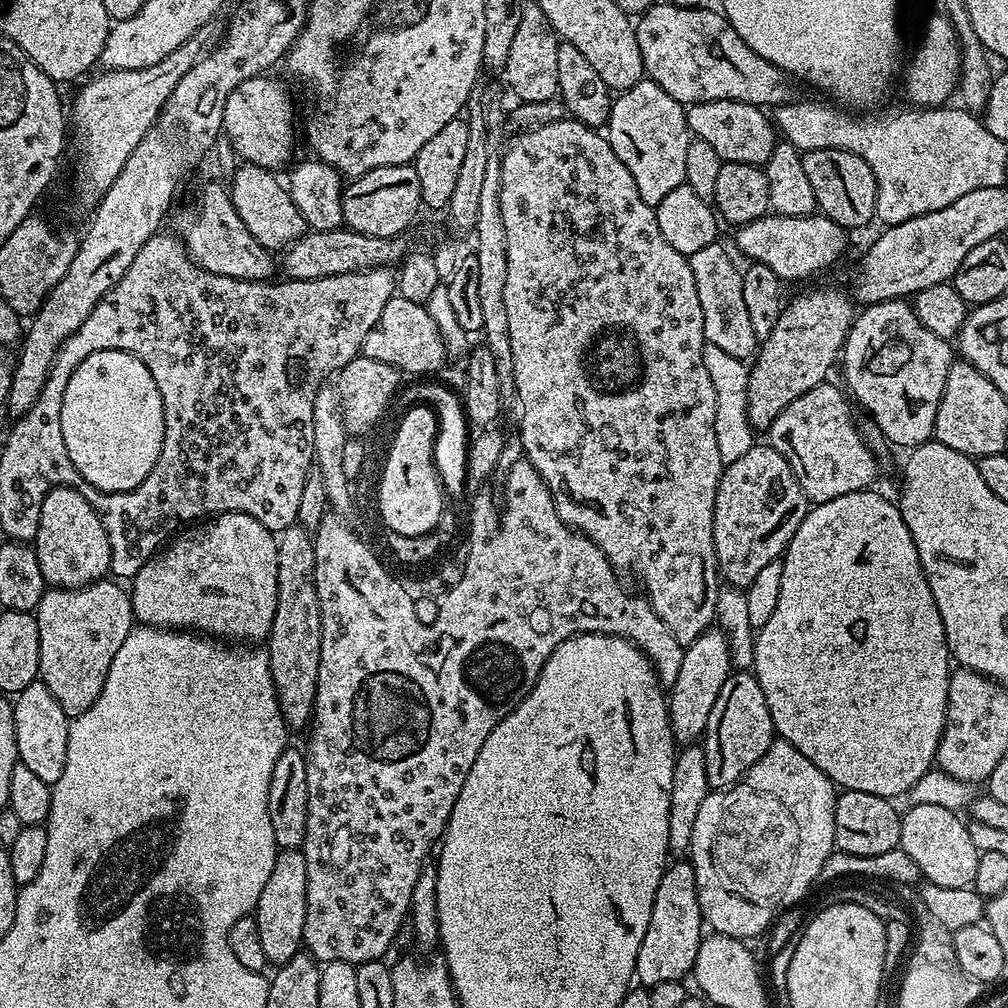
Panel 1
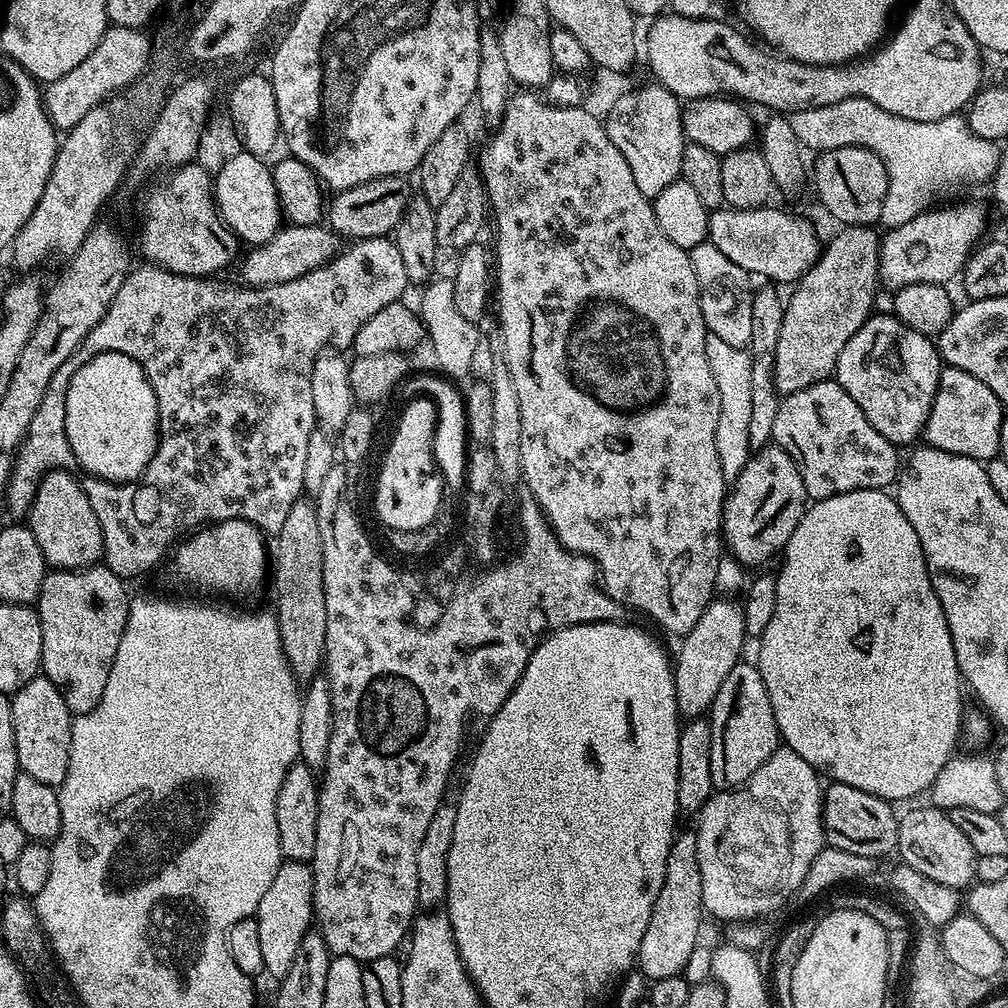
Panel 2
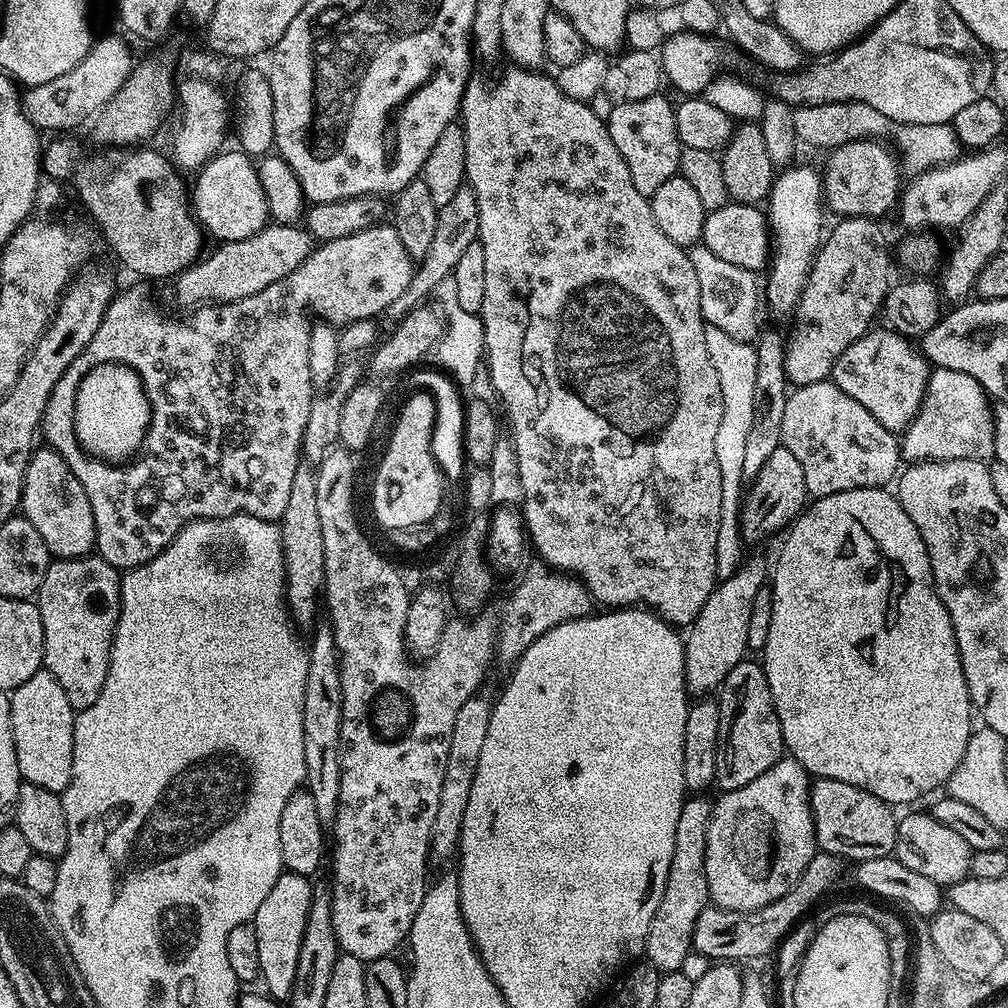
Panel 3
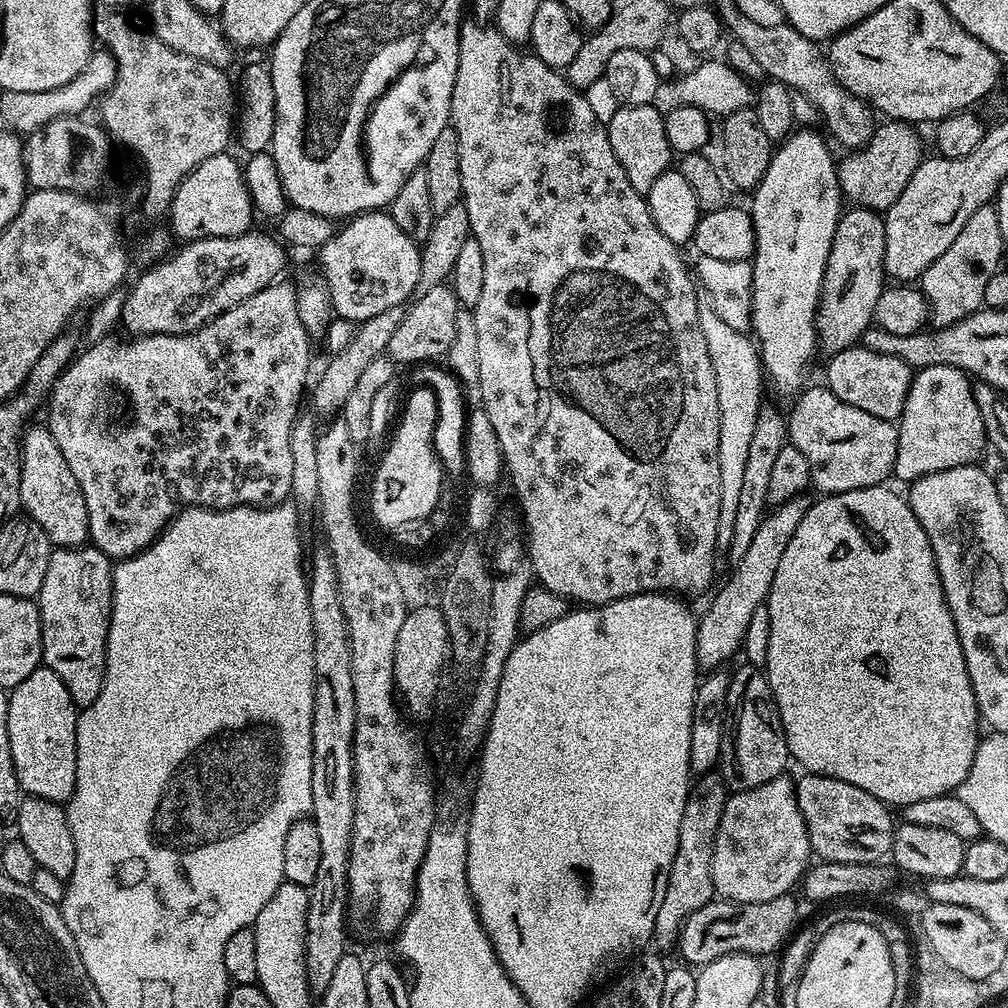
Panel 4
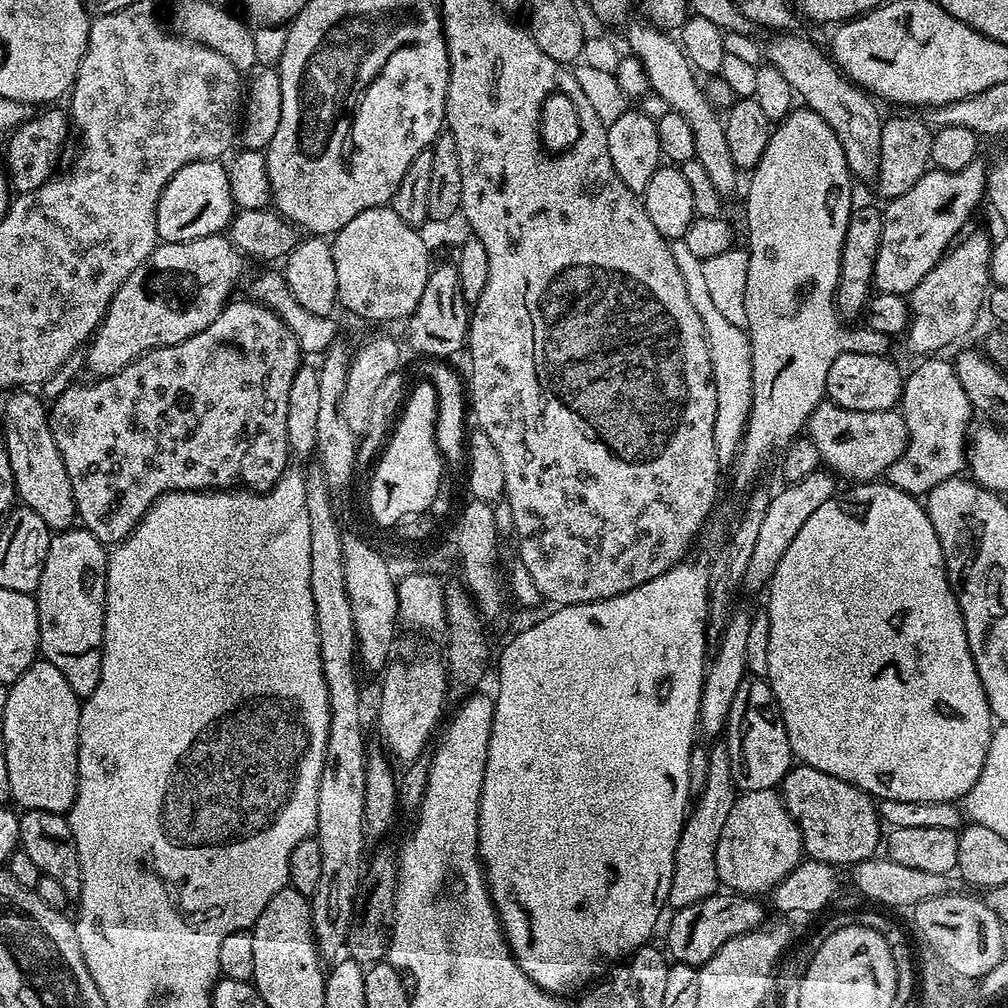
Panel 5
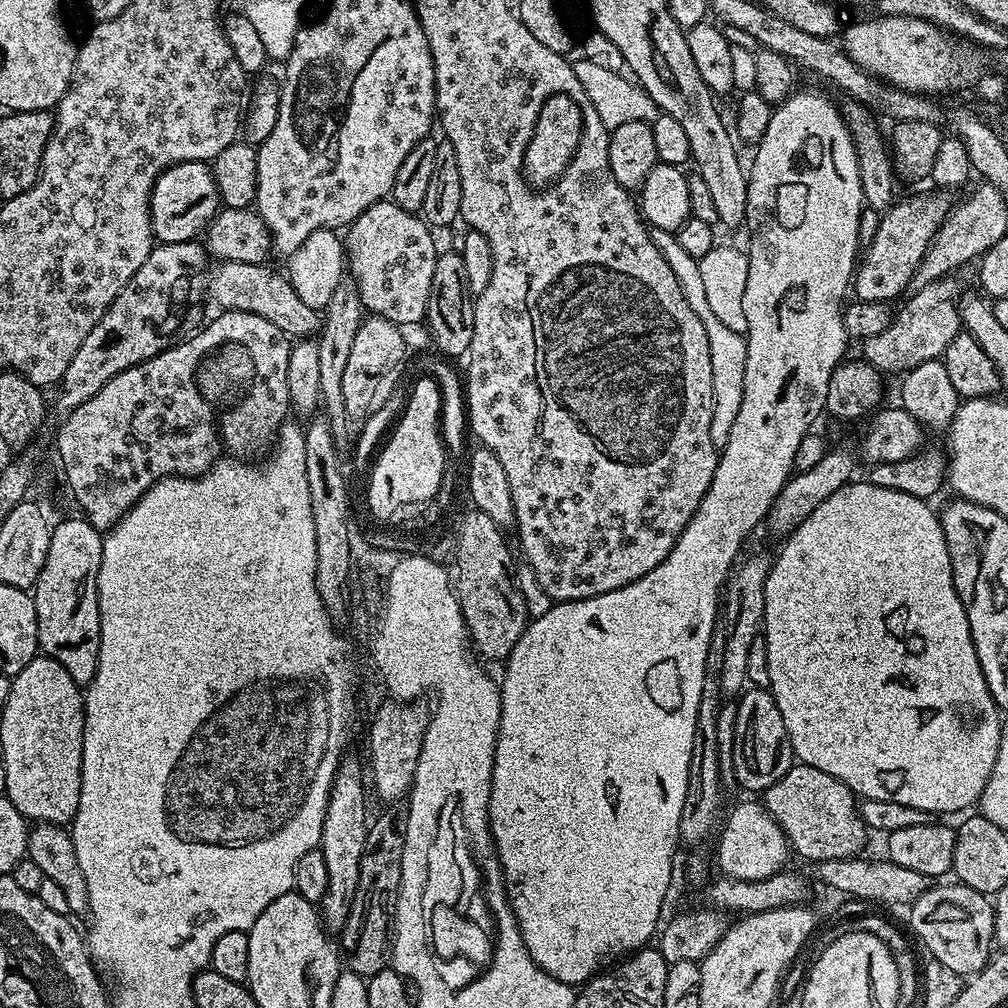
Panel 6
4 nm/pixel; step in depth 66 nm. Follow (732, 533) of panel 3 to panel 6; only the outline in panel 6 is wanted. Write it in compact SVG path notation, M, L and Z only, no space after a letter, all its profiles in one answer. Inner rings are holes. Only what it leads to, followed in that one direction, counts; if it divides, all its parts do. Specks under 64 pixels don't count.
M651 229L654 246L670 262L670 270L674 270L674 278L678 278L678 286L682 286L682 294L686 302L690 302L690 310L698 314L702 326L706 326L706 342L710 342L710 378L714 382L714 418L710 422L710 438L719 450L726 446L730 438L730 426L734 426L734 418L738 418L738 409L742 407L742 390L746 382L746 350L748 341L745 333L730 330L730 326L722 326L718 314L710 307L706 298L706 286L702 283L700 262L686 254L677 233L666 230Z

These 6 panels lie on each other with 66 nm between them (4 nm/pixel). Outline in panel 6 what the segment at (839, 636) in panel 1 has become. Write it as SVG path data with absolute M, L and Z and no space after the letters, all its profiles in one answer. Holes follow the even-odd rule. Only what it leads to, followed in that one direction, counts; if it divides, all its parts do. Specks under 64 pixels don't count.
M867 482L856 483L846 483L842 486L842 490L830 494L830 498L826 498L826 502L822 502L822 506L818 506L818 510L814 510L814 514L807 516L781 543L784 545L781 546L780 553L775 553L772 569L766 578L766 590L764 591L766 606L764 607L764 627L762 629L762 638L766 642L766 658L770 666L768 688L774 702L778 702L778 711L782 713L782 722L786 722L786 734L790 738L792 755L799 763L814 766L814 770L822 770L822 774L830 774L830 778L838 778L838 782L845 784L847 788L856 793L857 797L866 800L902 802L902 806L914 806L914 810L926 810L933 814L960 811L960 813L963 813L968 810L963 810L963 808L968 808L971 804L973 807L979 801L980 795L986 789L987 780L994 770L994 762L999 748L1002 709L994 702L994 698L990 694L990 686L986 686L986 678L982 674L982 666L978 662L978 650L974 650L974 638L970 634L970 622L966 618L962 598L958 598L958 590L954 586L950 550L946 546L946 538L942 534L937 509L935 507L932 509L933 505L929 501L919 500L910 494L902 494L898 490L886 490L882 486L874 486Z

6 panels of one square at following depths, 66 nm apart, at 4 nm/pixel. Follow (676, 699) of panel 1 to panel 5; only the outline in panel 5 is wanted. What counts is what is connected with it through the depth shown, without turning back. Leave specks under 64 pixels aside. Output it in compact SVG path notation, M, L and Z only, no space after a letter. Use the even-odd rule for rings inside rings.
M817 470L806 474L793 484L785 483L784 489L780 493L773 495L763 516L763 523L759 530L759 537L755 540L754 554L750 557L749 566L746 568L743 587L763 589L768 581L772 579L774 570L778 570L778 562L782 562L782 554L786 554L786 549L790 547L790 542L794 542L798 530L802 530L806 518L822 506L831 496L837 495L837 477L827 470Z

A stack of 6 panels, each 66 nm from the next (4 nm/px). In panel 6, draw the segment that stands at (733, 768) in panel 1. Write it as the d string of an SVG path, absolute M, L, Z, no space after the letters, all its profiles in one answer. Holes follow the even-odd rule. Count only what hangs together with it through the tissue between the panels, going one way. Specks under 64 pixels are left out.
M749 687L736 700L738 718L734 721L734 770L736 783L742 789L749 788L752 794L763 793L764 789L774 786L786 770L794 763L790 738L786 734L786 722L782 722L782 713L778 711L778 702L774 702L768 688Z

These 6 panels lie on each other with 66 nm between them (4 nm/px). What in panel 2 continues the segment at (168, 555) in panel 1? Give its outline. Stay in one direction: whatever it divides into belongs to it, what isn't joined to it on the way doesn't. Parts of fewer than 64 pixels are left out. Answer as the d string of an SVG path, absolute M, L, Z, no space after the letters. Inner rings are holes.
M245 520L213 522L193 531L175 549L176 576L196 588L209 588L228 596L248 596L263 584L265 587L270 572L270 548L264 540L265 533Z

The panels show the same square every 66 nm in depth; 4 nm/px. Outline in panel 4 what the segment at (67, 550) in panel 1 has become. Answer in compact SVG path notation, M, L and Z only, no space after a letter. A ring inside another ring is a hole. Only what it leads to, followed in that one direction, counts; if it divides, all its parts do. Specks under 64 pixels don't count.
M33 423L25 427L20 446L20 507L28 519L38 522L46 530L56 548L78 548L89 539L86 498L82 498L82 486L70 470L70 462L62 458L58 442L43 424ZM33 427L33 428L32 428Z

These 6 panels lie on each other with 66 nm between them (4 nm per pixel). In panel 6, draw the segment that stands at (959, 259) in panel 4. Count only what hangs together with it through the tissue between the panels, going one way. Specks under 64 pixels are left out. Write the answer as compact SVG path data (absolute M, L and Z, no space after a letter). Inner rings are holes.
M952 278L930 282L930 286L912 292L904 302L904 309L895 313L892 324L886 326L886 330L882 330L882 334L874 334L874 338L865 340L862 344L863 360L877 368L881 374L903 374L914 366L922 366L922 362L941 359L946 346L950 346L950 342L962 330L962 291Z

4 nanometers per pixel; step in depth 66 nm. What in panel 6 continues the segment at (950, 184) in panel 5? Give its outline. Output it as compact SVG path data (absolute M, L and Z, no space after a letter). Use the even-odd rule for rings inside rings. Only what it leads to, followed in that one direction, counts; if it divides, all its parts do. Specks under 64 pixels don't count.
M936 195L940 196L912 196L909 200L897 199L892 207L881 215L877 233L863 249L862 259L854 273L854 296L856 292L857 301L892 302L895 296L903 297L909 291L914 270L918 270L918 262L922 262L926 250L932 244L932 239L936 237L936 232L943 226L945 218L952 210L953 201L944 197L947 195Z

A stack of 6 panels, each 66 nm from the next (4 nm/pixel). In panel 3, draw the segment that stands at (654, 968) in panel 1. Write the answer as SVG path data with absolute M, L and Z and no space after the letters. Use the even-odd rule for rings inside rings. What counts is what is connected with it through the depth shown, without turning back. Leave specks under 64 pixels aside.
M692 794L678 814L678 826L674 830L674 858L670 858L670 874L666 874L666 890L658 910L654 910L654 922L650 922L648 937L644 943L647 963L657 972L678 972L685 967L692 952L692 935L698 922L698 914L709 907L706 882L706 830L712 817L711 799L704 794Z

